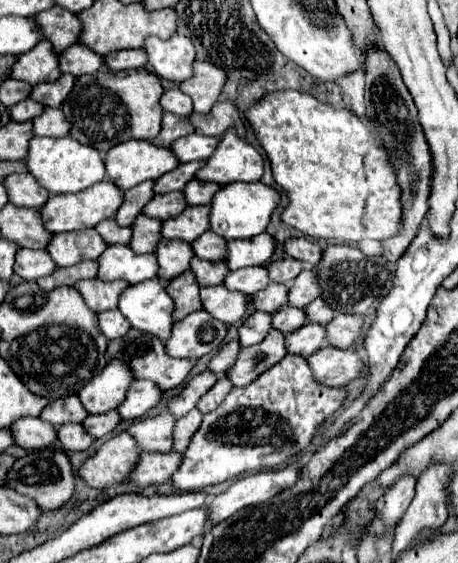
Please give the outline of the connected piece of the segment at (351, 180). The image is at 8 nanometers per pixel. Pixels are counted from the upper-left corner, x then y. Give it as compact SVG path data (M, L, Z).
M280 91L280 95L266 95L256 107L246 111L256 137L260 139L270 163L276 183L288 193L290 205L282 213L286 227L294 227L308 237L327 244L356 245L362 239L390 239L400 233L402 203L400 185L396 183L396 169L392 167L384 145L376 139L372 125L356 117L348 109L336 109L318 101L308 93Z

